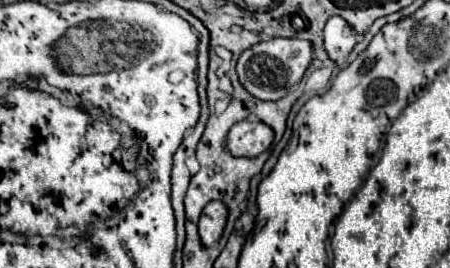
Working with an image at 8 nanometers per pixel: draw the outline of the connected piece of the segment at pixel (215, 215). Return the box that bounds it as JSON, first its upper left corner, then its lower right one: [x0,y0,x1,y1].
[199,202,227,248]

